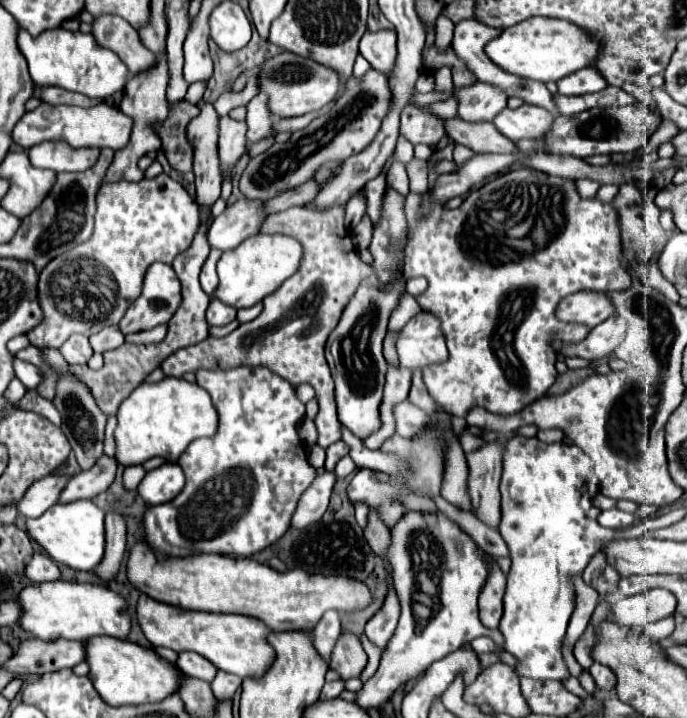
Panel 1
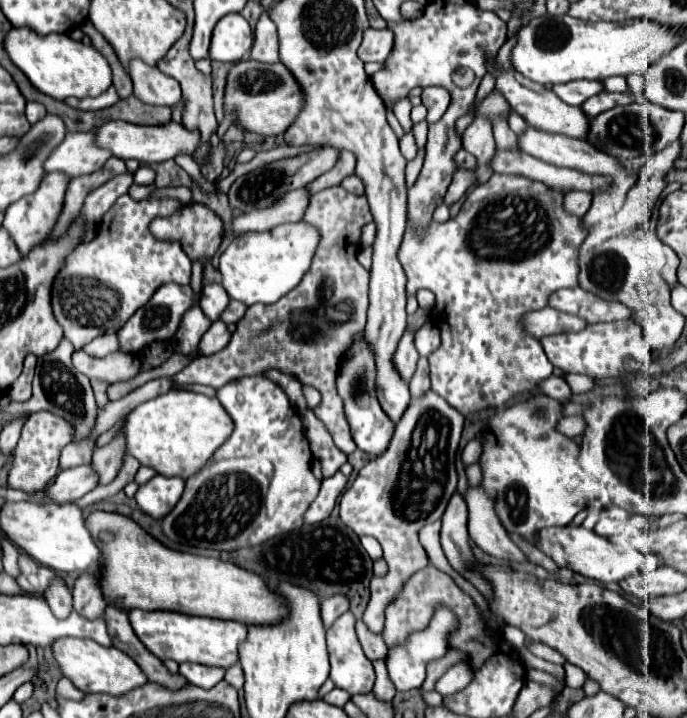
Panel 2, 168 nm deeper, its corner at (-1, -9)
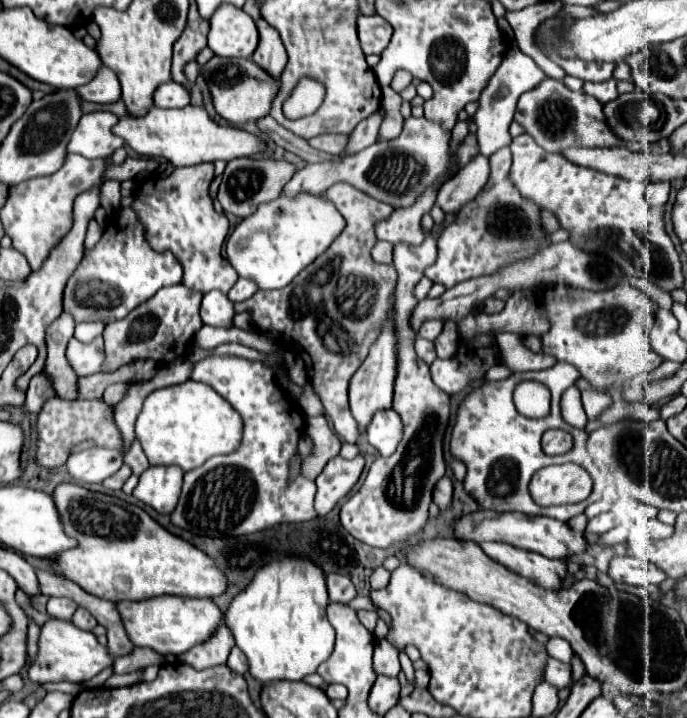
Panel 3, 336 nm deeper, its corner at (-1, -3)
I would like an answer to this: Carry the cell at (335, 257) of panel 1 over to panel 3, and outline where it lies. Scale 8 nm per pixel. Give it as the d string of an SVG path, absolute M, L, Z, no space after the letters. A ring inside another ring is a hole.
M333 184L325 196L335 202L337 210L347 220L341 236L329 246L327 252L299 272L287 288L257 292L249 300L235 304L235 312L249 310L253 322L265 336L285 342L283 346L287 350L301 356L313 388L323 402L325 414L331 416L335 432L343 442L355 444L359 432L357 422L351 418L347 386L359 364L367 358L375 336L379 336L383 316L387 316L387 304L391 304L395 290L395 266L377 264L371 258L371 248L377 242L375 226L381 220L387 220L393 208L367 196L351 184Z

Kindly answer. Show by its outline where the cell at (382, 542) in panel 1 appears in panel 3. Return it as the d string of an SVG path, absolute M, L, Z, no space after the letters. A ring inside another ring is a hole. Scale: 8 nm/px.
M381 566L381 568L377 568L375 572L373 572L373 576L371 576L371 588L373 590L381 590L381 588L385 588L387 584L389 584L389 572Z

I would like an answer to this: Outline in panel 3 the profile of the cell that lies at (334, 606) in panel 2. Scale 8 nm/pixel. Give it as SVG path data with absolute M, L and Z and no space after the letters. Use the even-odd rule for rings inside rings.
M329 574L327 576L327 590L331 602L349 602L355 598L355 586L343 574Z

